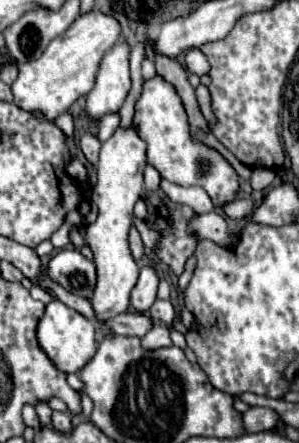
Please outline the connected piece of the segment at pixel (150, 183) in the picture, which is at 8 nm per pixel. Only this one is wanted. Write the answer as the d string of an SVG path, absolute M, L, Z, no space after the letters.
M147 166L145 168L145 188L147 190L157 190L159 188L159 180L161 180L159 172L153 166Z

